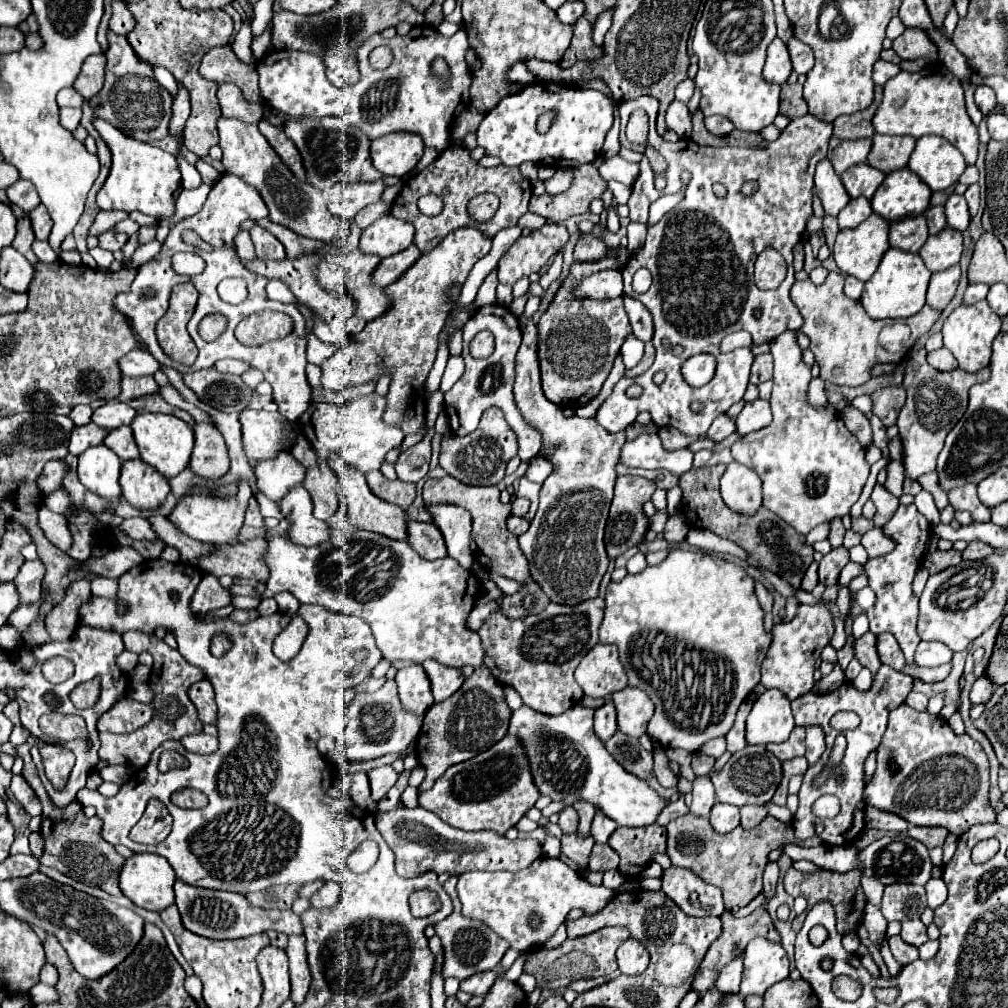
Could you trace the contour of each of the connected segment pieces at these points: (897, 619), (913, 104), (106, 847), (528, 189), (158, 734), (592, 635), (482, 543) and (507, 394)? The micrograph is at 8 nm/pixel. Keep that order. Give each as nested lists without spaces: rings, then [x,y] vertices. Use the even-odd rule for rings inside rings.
[[[899,506],[897,512],[893,514],[893,518],[883,526],[883,534],[889,536],[895,542],[893,552],[873,558],[865,564],[865,572],[869,576],[869,586],[875,590],[877,594],[877,602],[875,606],[867,612],[869,624],[871,624],[871,632],[873,634],[881,634],[881,632],[889,632],[897,638],[907,664],[915,666],[913,662],[913,654],[917,644],[921,642],[915,628],[917,628],[917,596],[913,594],[913,578],[917,568],[923,562],[923,554],[927,548],[927,542],[931,538],[931,524],[929,520],[917,512],[917,508],[911,506]]]
[[[931,62],[927,64],[921,72],[911,74],[911,72],[899,72],[885,84],[885,94],[879,110],[873,116],[873,128],[877,134],[891,134],[891,136],[907,136],[911,134],[913,138],[921,138],[925,134],[935,134],[945,140],[949,140],[963,156],[967,164],[975,164],[977,160],[977,146],[979,146],[979,134],[977,126],[971,122],[965,110],[965,100],[963,100],[963,88],[957,76],[953,76],[941,62]]]
[[[29,738],[25,744],[17,746],[15,752],[17,756],[23,758],[23,778],[27,780],[27,784],[35,790],[35,794],[39,796],[41,804],[43,804],[43,824],[41,824],[41,836],[45,838],[45,852],[41,856],[41,864],[43,866],[51,866],[55,870],[59,870],[61,874],[73,878],[73,880],[79,880],[79,882],[85,882],[85,884],[91,884],[91,886],[97,886],[113,896],[121,896],[121,890],[119,890],[119,882],[117,882],[117,874],[125,862],[123,856],[119,856],[115,852],[115,848],[105,842],[101,836],[99,836],[99,830],[101,830],[101,820],[99,818],[85,818],[83,816],[83,810],[79,806],[79,802],[71,802],[65,810],[57,810],[51,802],[49,802],[49,796],[37,776],[37,770],[35,770],[35,764],[31,760],[31,754],[29,754],[29,748],[35,744],[33,738]]]
[[[449,146],[445,148],[437,160],[433,160],[425,170],[421,170],[417,176],[413,176],[399,196],[393,202],[391,214],[395,218],[401,218],[405,222],[411,222],[415,226],[415,246],[425,254],[433,250],[449,232],[463,228],[463,226],[479,226],[481,232],[485,232],[489,238],[495,236],[501,228],[515,226],[517,220],[527,212],[529,208],[529,198],[533,194],[533,184],[521,174],[519,168],[513,166],[497,166],[497,168],[483,168],[477,164],[477,160],[471,158],[469,148],[465,146]],[[425,194],[437,194],[445,200],[445,208],[439,216],[427,218],[419,212],[417,200]],[[477,194],[495,194],[499,198],[499,208],[493,218],[489,218],[483,224],[475,224],[473,218],[467,212],[467,204],[473,196]]]
[[[127,632],[123,636],[123,644],[125,650],[141,654],[141,652],[149,652],[153,656],[153,668],[149,674],[149,686],[155,692],[153,698],[153,708],[155,708],[155,716],[153,720],[133,732],[127,734],[109,734],[109,732],[101,732],[101,748],[99,748],[99,758],[105,764],[123,764],[123,766],[145,766],[153,754],[153,750],[157,746],[161,746],[165,740],[181,740],[183,736],[189,734],[199,734],[203,730],[201,720],[197,718],[197,708],[193,706],[193,702],[187,696],[187,690],[191,684],[199,682],[205,678],[205,674],[185,662],[185,658],[177,652],[171,650],[165,642],[157,640],[153,634],[143,634],[143,632]]]
[[[593,598],[577,606],[549,604],[541,614],[521,620],[509,620],[501,612],[493,612],[479,630],[485,648],[485,666],[503,686],[517,690],[527,706],[541,714],[557,716],[579,704],[583,690],[573,678],[581,658],[599,642],[597,630],[603,620],[605,602]]]
[[[445,476],[439,480],[431,478],[425,482],[423,500],[425,500],[425,504],[445,504],[447,502],[447,504],[465,506],[473,516],[471,550],[473,550],[473,556],[477,558],[477,562],[485,570],[491,570],[491,572],[493,572],[493,564],[495,564],[495,572],[499,576],[505,576],[505,578],[511,578],[517,582],[525,582],[529,578],[529,562],[519,550],[517,536],[505,528],[509,504],[501,504],[497,486],[467,486],[467,484],[457,482],[451,476]]]
[[[491,304],[491,306],[481,306],[473,316],[471,320],[463,326],[463,358],[465,358],[465,374],[457,380],[457,384],[445,394],[445,412],[449,416],[449,424],[451,424],[451,430],[457,434],[457,436],[467,436],[471,434],[477,424],[479,424],[479,418],[483,414],[485,408],[489,406],[499,406],[505,414],[505,420],[509,422],[509,426],[513,428],[513,432],[517,434],[519,438],[519,458],[523,462],[531,460],[533,456],[539,454],[543,442],[541,442],[541,434],[529,426],[525,422],[525,418],[521,416],[519,408],[515,406],[515,400],[513,400],[513,382],[515,382],[515,354],[519,350],[519,344],[521,344],[521,332],[519,332],[519,322],[517,318],[511,314],[509,308],[505,306],[499,306],[499,304]],[[481,330],[489,330],[495,334],[495,352],[485,358],[485,360],[475,360],[471,354],[469,354],[469,342],[473,340],[473,336]]]

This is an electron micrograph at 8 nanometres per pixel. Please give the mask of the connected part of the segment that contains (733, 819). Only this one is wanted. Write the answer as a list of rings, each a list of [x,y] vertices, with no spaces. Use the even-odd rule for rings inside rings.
[[[715,804],[711,810],[711,826],[719,834],[727,834],[739,826],[739,808],[731,804]]]

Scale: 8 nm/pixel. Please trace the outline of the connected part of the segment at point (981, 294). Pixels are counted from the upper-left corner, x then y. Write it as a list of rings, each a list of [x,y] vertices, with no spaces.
[[[969,284],[969,288],[965,290],[965,304],[975,304],[975,302],[981,302],[981,300],[985,300],[985,296],[987,296],[987,292],[989,292],[989,286],[985,286],[985,284]]]

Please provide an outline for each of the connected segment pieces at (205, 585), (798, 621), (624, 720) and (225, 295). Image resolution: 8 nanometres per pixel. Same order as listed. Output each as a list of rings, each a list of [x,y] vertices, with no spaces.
[[[205,574],[203,580],[199,582],[195,596],[193,596],[193,602],[191,602],[193,612],[207,614],[207,612],[223,608],[227,604],[231,604],[231,592],[219,584],[217,576]]]
[[[801,604],[797,616],[791,622],[779,622],[773,626],[773,642],[767,650],[767,658],[761,664],[761,684],[765,688],[777,688],[785,692],[787,698],[795,700],[807,692],[811,692],[815,680],[813,670],[821,650],[829,644],[833,636],[833,620],[829,610],[819,606]]]
[[[627,686],[611,696],[617,706],[619,730],[627,736],[643,736],[647,732],[647,722],[653,716],[653,702],[641,688]]]
[[[226,278],[218,285],[221,299],[230,304],[239,304],[247,297],[246,283],[241,278]]]

